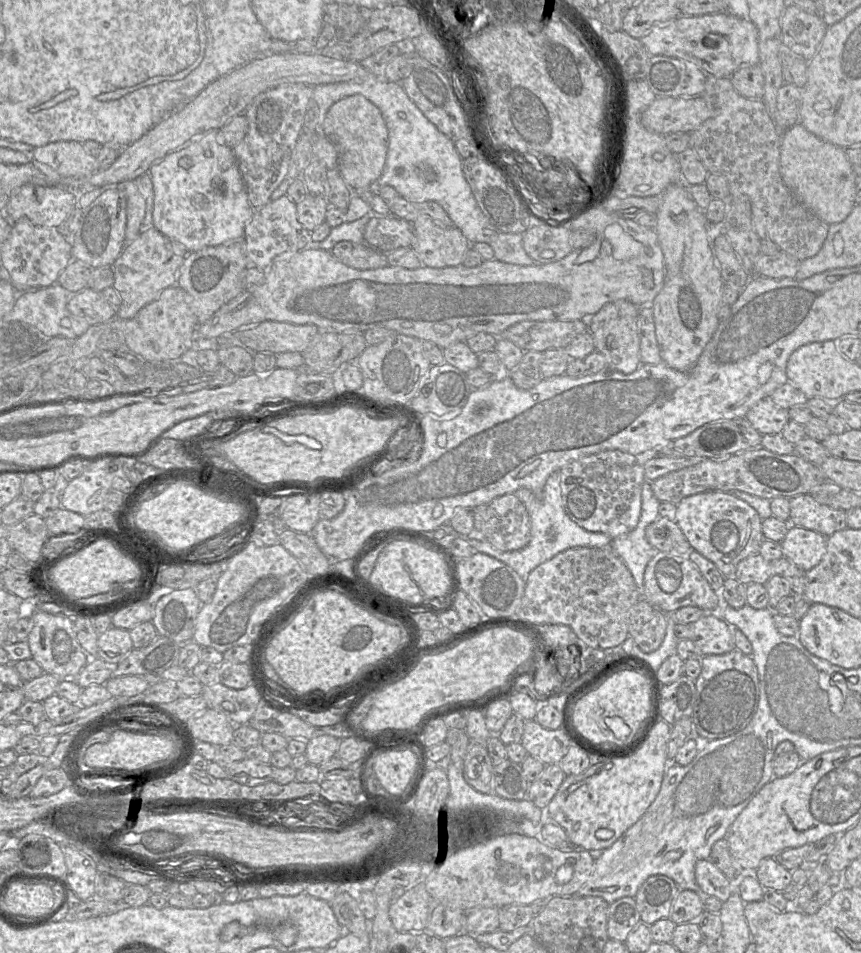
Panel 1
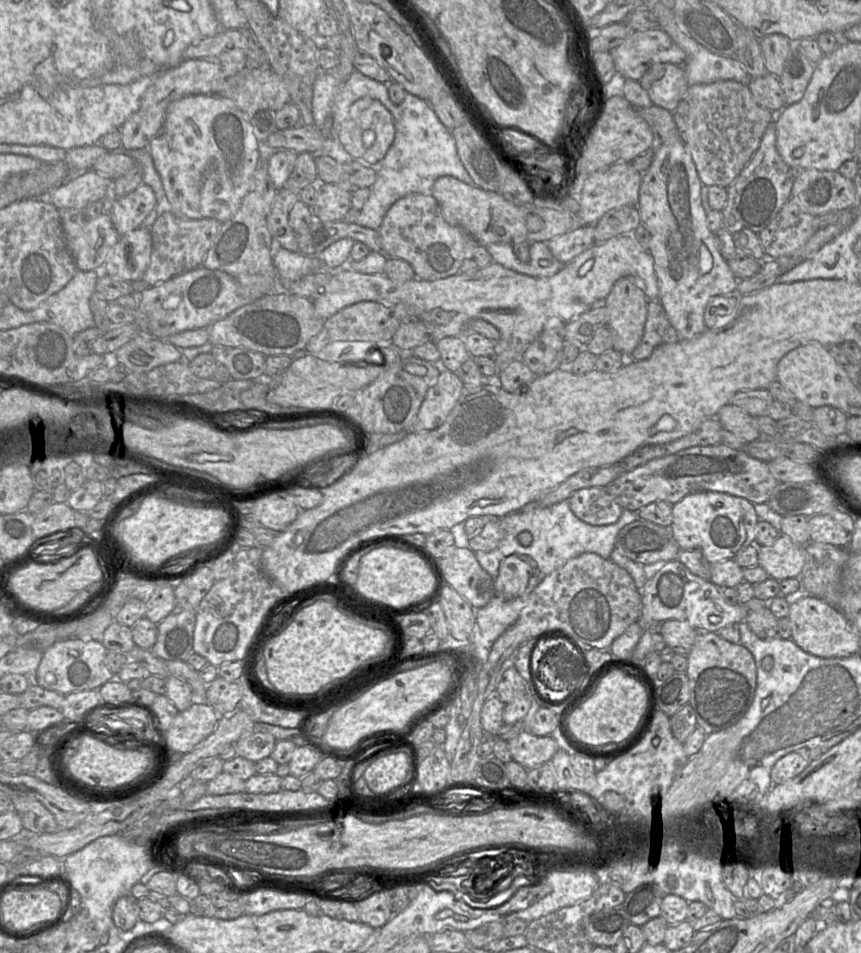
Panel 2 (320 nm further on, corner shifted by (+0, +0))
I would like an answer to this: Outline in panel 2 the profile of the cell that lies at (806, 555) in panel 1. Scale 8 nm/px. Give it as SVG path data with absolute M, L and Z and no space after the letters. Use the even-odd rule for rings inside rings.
M779 534L772 544L759 545L758 566L767 572L769 578L777 581L799 578L805 564L804 546Z

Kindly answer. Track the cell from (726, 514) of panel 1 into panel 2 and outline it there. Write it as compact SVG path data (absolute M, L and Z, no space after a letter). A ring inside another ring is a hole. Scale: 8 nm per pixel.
M716 491L693 492L672 505L670 529L680 550L699 550L714 564L735 558L755 542L758 522L754 506L746 499Z

